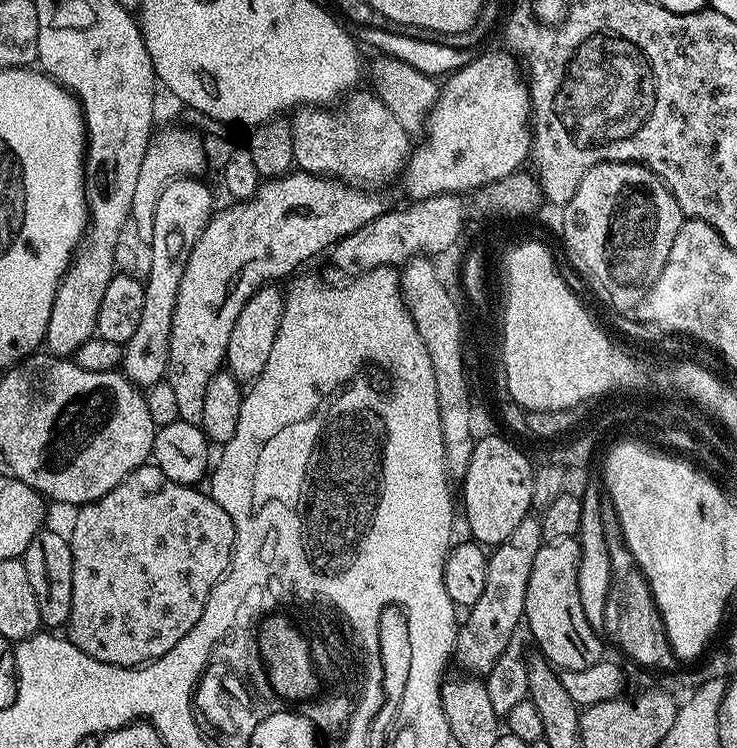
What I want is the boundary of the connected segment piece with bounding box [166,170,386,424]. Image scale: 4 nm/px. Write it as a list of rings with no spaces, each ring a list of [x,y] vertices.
[[[293,170],[286,176],[268,178],[257,187],[248,200],[229,203],[229,208],[213,211],[208,224],[202,230],[186,270],[182,270],[182,282],[178,286],[178,298],[174,306],[174,318],[170,326],[170,358],[166,381],[174,390],[178,405],[179,419],[199,424],[202,418],[202,406],[206,399],[206,386],[210,378],[221,371],[230,346],[230,330],[242,314],[242,306],[264,285],[280,282],[283,276],[291,277],[299,264],[307,262],[319,252],[327,253],[333,244],[342,238],[354,234],[366,222],[378,218],[386,211],[386,204],[376,190],[353,188],[343,180],[334,180],[326,176],[314,176],[310,172]]]

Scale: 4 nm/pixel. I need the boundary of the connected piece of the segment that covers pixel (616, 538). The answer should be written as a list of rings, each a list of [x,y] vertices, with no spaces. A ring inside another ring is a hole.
[[[604,494],[599,503],[602,518],[602,529],[609,548],[610,582],[609,593],[606,594],[605,620],[603,635],[613,640],[630,659],[644,668],[668,668],[677,663],[672,652],[664,623],[654,607],[652,592],[648,588],[648,580],[636,565],[634,554],[624,544],[624,535],[620,532],[620,520],[612,505],[612,499]]]

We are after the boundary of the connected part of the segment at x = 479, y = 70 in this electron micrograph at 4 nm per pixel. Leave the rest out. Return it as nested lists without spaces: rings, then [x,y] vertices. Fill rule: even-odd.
[[[504,52],[477,55],[468,65],[462,66],[444,80],[446,82],[439,89],[436,104],[426,121],[428,141],[411,149],[404,166],[402,181],[404,180],[404,192],[409,196],[409,201],[465,194],[464,192],[472,192],[480,187],[483,189],[487,185],[498,183],[502,178],[513,176],[525,167],[532,151],[532,103],[528,98],[528,86],[522,75],[521,65],[513,55]]]

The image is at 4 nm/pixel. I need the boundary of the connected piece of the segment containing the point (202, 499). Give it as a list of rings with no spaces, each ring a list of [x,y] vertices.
[[[149,462],[131,472],[121,484],[110,490],[110,494],[83,505],[77,511],[80,513],[73,518],[72,532],[70,531],[74,590],[70,602],[70,618],[66,625],[66,639],[78,646],[78,650],[90,654],[90,658],[98,662],[106,662],[119,668],[138,668],[174,650],[174,646],[178,646],[178,642],[182,642],[182,638],[186,638],[186,634],[194,630],[194,622],[198,622],[198,618],[202,618],[202,610],[206,610],[206,598],[210,598],[214,586],[228,571],[232,563],[232,551],[236,548],[236,531],[234,522],[230,522],[230,514],[226,514],[226,510],[218,506],[211,494],[207,491],[199,492],[200,490],[199,487],[179,484],[166,478],[166,474],[162,474],[162,470],[156,467],[155,463]]]

